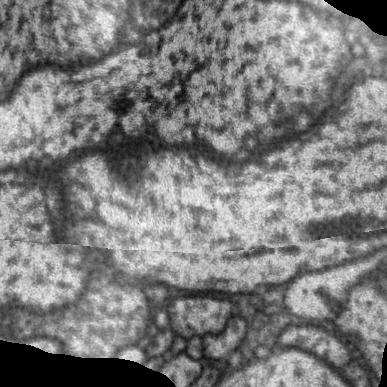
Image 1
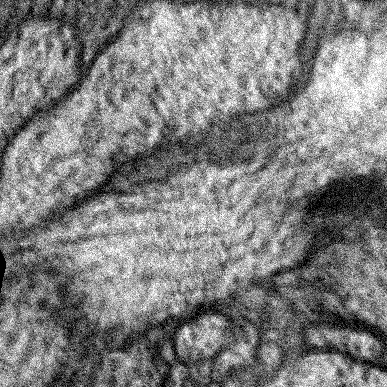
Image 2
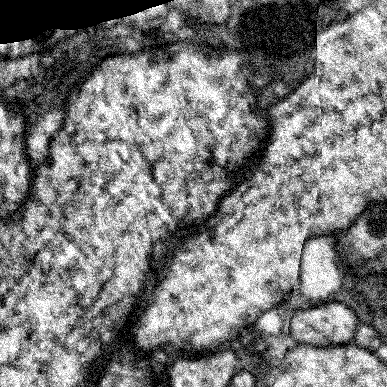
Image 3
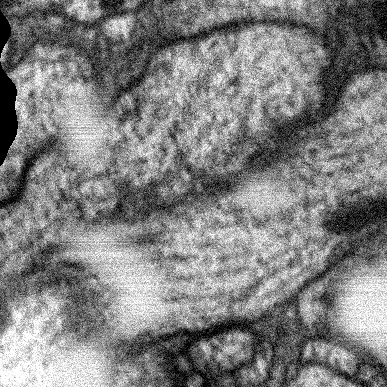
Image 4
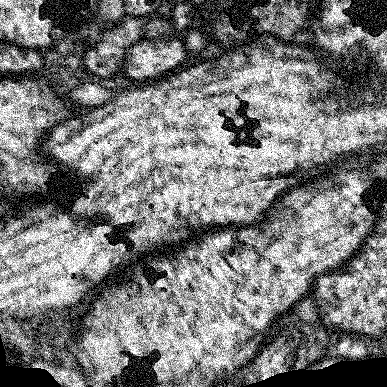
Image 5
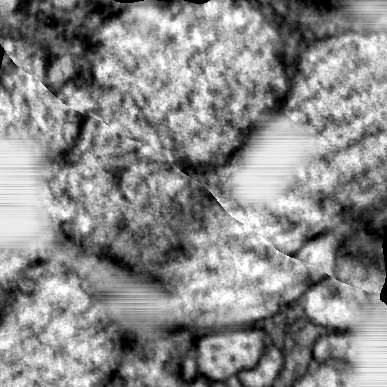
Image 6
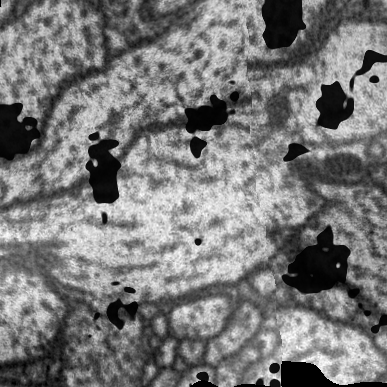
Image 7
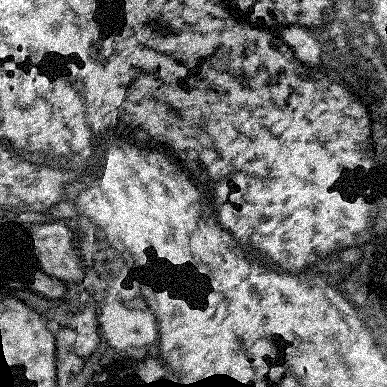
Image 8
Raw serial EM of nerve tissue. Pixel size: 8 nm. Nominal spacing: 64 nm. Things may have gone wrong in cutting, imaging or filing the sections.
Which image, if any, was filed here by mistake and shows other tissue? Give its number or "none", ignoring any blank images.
none

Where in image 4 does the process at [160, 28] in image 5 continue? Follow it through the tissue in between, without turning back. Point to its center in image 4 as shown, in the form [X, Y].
[225, 384]

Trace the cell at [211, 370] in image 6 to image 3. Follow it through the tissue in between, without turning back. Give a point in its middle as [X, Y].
[193, 379]

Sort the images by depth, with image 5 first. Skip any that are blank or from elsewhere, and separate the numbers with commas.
5, 7, 2, 4, 1, 6, 8, 3

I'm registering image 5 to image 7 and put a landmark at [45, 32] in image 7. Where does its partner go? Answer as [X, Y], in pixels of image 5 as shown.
[380, 291]

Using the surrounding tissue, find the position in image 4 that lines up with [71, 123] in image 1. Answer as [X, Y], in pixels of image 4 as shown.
[78, 207]

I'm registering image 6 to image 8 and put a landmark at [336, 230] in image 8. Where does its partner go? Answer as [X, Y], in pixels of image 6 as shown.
[256, 42]

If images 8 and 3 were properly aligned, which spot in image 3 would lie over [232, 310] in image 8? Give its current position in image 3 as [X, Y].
[303, 188]

